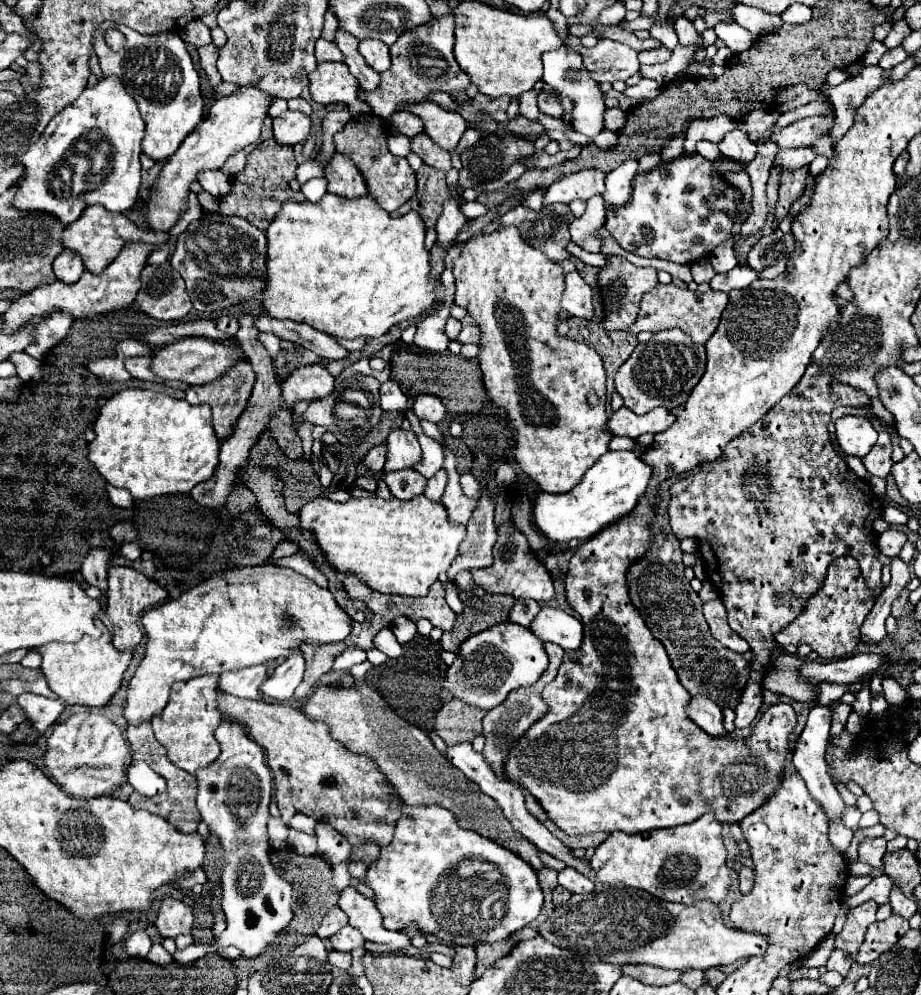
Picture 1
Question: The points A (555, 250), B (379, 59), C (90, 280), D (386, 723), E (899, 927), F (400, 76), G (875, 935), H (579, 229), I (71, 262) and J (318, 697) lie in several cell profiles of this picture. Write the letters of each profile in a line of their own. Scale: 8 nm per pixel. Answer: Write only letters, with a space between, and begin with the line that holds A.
A
B
C
D J
E G
F
H
I

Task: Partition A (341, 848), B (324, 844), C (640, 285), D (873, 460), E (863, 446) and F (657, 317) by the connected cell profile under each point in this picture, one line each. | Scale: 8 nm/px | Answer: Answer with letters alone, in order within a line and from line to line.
A B
C
D
E
F

